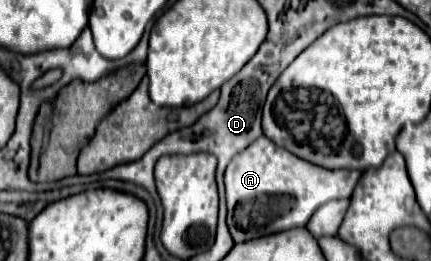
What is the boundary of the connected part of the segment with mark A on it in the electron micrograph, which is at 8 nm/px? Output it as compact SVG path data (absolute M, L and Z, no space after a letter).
M260 136L244 152L236 154L224 172L228 206L226 222L232 240L238 244L282 230L302 228L322 204L350 198L358 180L358 170L326 170L316 164L308 164L306 160L300 160L288 150L276 146L266 136Z

